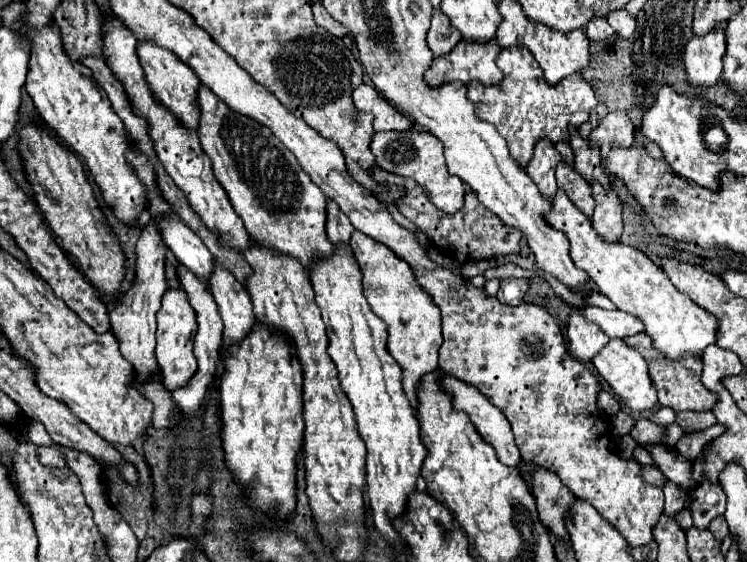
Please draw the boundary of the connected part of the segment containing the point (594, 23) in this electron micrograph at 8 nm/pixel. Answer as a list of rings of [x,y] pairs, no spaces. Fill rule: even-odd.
[[[593,16],[593,20],[589,20],[585,32],[587,32],[589,40],[593,40],[593,42],[605,40],[605,38],[609,38],[609,36],[615,34],[613,28],[607,24],[607,20],[603,16]]]

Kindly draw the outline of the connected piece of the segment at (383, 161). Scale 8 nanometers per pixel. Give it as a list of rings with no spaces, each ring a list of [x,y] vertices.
[[[405,130],[405,132],[375,132],[371,150],[375,154],[377,166],[383,170],[413,178],[427,194],[427,198],[443,212],[453,214],[463,206],[463,196],[465,196],[465,184],[447,172],[445,156],[443,156],[443,144],[431,134],[423,130]]]

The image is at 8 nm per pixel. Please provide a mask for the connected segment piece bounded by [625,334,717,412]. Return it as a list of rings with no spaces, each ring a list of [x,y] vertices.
[[[637,334],[631,338],[625,338],[625,344],[639,350],[641,356],[645,358],[645,362],[649,366],[649,376],[659,394],[661,406],[673,408],[675,412],[683,412],[683,410],[711,410],[717,404],[717,394],[709,392],[701,384],[703,364],[701,364],[699,356],[685,356],[685,360],[669,360],[667,356],[661,356],[661,352],[657,352],[653,348],[653,340],[647,334]]]

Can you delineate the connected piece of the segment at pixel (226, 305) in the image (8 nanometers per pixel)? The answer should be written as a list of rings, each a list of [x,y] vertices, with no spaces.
[[[215,264],[217,268],[213,268],[213,276],[209,278],[209,290],[219,304],[219,314],[225,324],[223,348],[229,348],[251,332],[255,314],[245,286],[237,282],[223,264]]]

